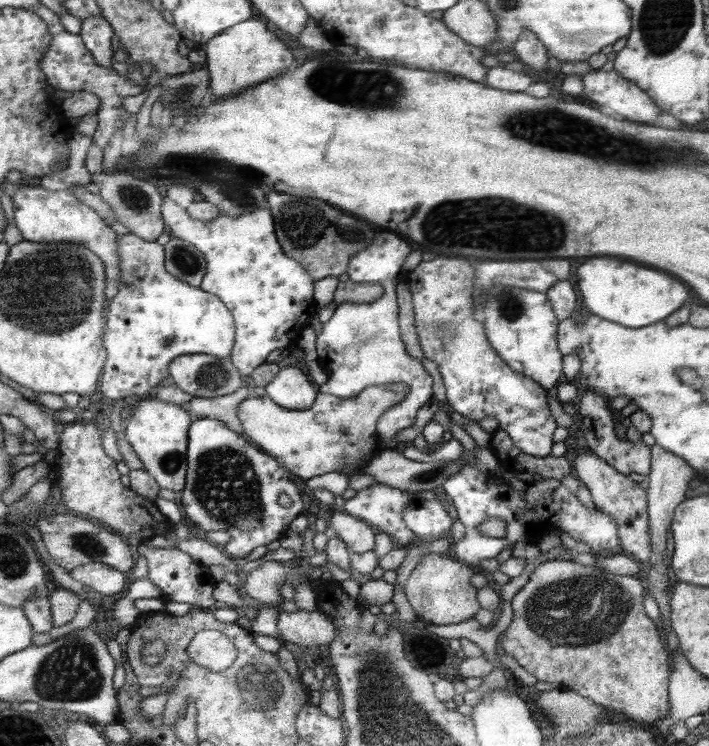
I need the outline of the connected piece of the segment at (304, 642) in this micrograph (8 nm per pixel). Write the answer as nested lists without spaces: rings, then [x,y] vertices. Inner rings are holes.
[[[283,610],[279,618],[281,618],[279,622],[281,636],[301,648],[331,646],[337,638],[335,622],[327,614],[321,614],[319,610],[317,612],[307,612],[307,610],[285,612]]]

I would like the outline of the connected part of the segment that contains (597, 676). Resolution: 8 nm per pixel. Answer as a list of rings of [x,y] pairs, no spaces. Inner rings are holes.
[[[549,560],[549,562],[543,562],[539,564],[527,584],[511,598],[511,610],[513,610],[513,620],[511,624],[507,626],[507,630],[501,634],[499,638],[499,652],[501,654],[509,654],[519,666],[523,666],[529,674],[533,674],[539,682],[551,682],[553,686],[557,688],[567,688],[567,690],[573,690],[585,698],[589,698],[591,702],[595,702],[597,706],[603,706],[605,710],[611,710],[615,712],[617,718],[625,720],[625,722],[635,722],[635,724],[647,724],[647,726],[655,726],[657,722],[665,720],[671,716],[671,702],[669,702],[669,680],[671,680],[671,674],[669,672],[669,652],[663,648],[663,642],[659,638],[659,632],[657,628],[653,626],[653,622],[645,616],[643,612],[643,606],[641,606],[641,600],[643,600],[643,586],[639,580],[631,578],[631,576],[615,576],[611,574],[609,570],[599,570],[597,566],[581,566],[581,564],[575,564],[571,560]],[[589,634],[601,642],[589,642]]]

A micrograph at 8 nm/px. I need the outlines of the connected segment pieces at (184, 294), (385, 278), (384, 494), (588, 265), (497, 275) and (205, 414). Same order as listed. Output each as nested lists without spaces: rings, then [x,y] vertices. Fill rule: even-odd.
[[[135,232],[121,236],[121,268],[123,268],[123,278],[121,278],[121,294],[115,296],[111,310],[109,310],[109,324],[107,324],[107,336],[105,336],[105,346],[109,352],[107,366],[103,370],[101,378],[101,390],[105,398],[119,400],[121,396],[143,396],[147,398],[155,386],[171,376],[171,364],[177,358],[183,356],[195,356],[195,354],[209,354],[213,358],[223,358],[223,360],[233,360],[233,352],[237,346],[237,320],[235,314],[219,296],[197,288],[193,284],[187,284],[173,276],[167,270],[167,248],[157,244],[155,240],[145,240],[137,236]]]
[[[379,232],[377,242],[357,254],[351,260],[349,278],[359,284],[379,284],[383,294],[373,304],[341,304],[337,306],[333,318],[325,322],[319,332],[319,356],[331,378],[321,386],[323,394],[335,394],[345,400],[359,398],[369,386],[405,386],[407,396],[403,402],[391,404],[389,410],[379,418],[379,438],[383,440],[385,450],[395,450],[399,440],[397,434],[411,428],[415,424],[417,412],[431,400],[431,378],[423,370],[421,362],[407,354],[405,344],[401,340],[401,332],[397,328],[397,300],[395,300],[395,276],[401,270],[405,256],[409,254],[409,246],[389,232]]]
[[[377,484],[357,492],[353,500],[345,502],[345,514],[355,516],[377,528],[381,534],[387,534],[395,546],[409,548],[413,544],[411,532],[403,522],[403,506],[409,502],[405,490]]]
[[[591,258],[583,262],[581,266],[577,266],[573,280],[583,302],[583,310],[587,314],[633,330],[647,324],[651,326],[655,322],[663,322],[687,300],[687,288],[677,280],[661,272],[637,268],[633,264],[617,262],[611,258]]]
[[[521,260],[521,262],[481,262],[475,264],[475,290],[477,294],[483,288],[501,282],[503,286],[519,286],[527,290],[535,290],[547,294],[551,286],[555,286],[557,276],[551,274],[541,262]]]
[[[243,382],[243,388],[239,388],[233,394],[227,396],[219,396],[219,398],[193,398],[191,404],[187,406],[187,410],[191,412],[193,422],[201,420],[201,418],[217,418],[221,422],[227,422],[227,426],[235,432],[239,432],[243,438],[249,440],[243,420],[239,418],[239,406],[243,406],[245,400],[249,400],[251,396],[255,396],[251,392],[255,384]]]

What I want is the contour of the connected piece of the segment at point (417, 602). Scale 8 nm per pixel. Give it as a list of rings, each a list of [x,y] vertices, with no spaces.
[[[431,554],[425,556],[419,562],[419,566],[409,574],[409,578],[403,584],[403,592],[407,602],[415,610],[419,622],[437,624],[437,626],[459,624],[465,620],[473,620],[475,614],[479,612],[477,588],[473,588],[469,580],[471,580],[471,570],[463,566],[457,558]]]

